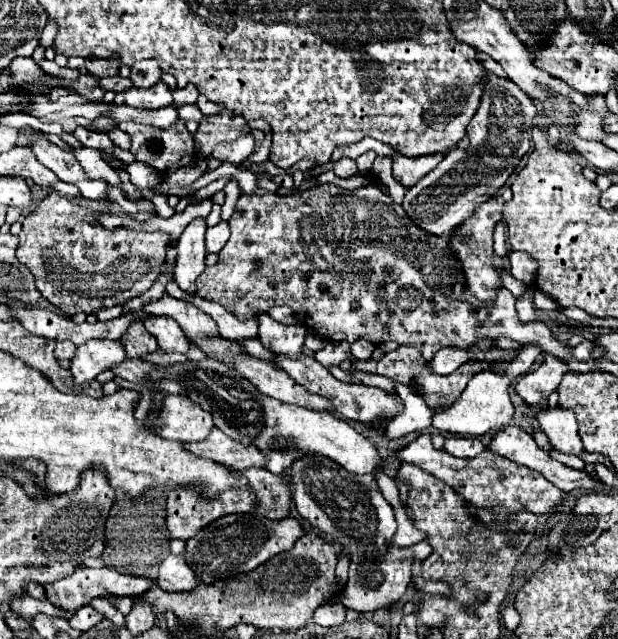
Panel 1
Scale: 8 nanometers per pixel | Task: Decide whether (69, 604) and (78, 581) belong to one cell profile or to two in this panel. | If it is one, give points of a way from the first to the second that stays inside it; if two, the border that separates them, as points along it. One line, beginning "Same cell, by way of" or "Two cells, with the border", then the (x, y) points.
Same cell, by way of (78, 592)

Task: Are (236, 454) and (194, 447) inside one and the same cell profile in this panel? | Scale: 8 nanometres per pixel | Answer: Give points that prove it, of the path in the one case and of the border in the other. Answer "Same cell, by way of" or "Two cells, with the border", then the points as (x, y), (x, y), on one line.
Same cell, by way of (230, 455), (215, 448)

